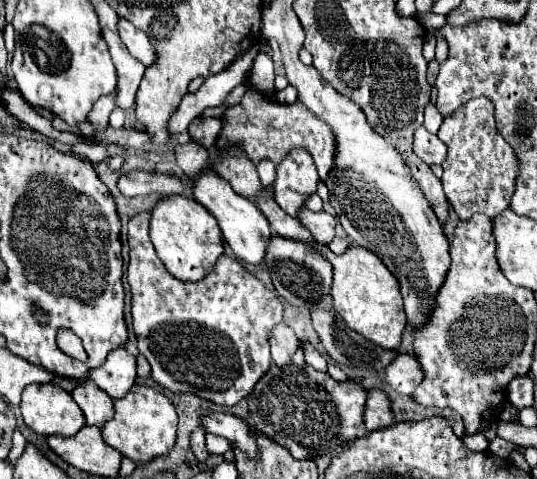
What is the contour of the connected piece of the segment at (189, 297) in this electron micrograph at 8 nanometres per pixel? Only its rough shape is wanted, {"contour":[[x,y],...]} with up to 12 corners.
{"contour":[[128,223],[138,351],[152,379],[216,405],[272,365],[282,303],[222,255],[172,277]]}

